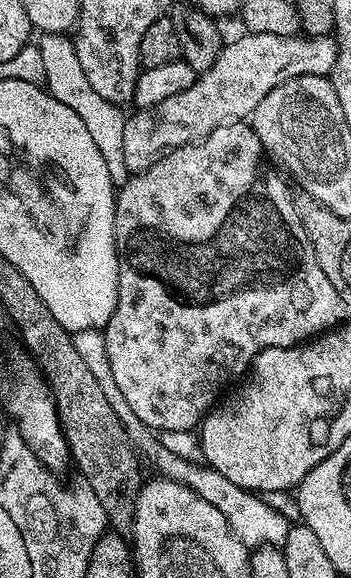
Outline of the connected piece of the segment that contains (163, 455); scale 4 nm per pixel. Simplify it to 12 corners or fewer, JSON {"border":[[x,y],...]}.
{"border":[[128,406],[116,414],[155,471],[198,492],[249,548],[276,548],[290,520],[222,472],[174,455]]}

